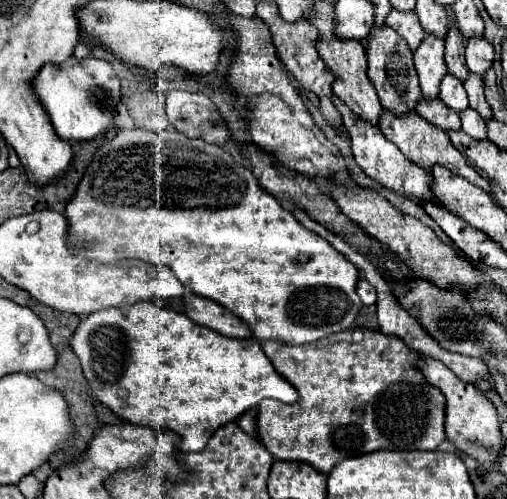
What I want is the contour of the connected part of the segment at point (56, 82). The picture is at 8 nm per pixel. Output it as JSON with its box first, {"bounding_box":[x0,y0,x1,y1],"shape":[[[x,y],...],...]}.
{"bounding_box":[34,57,120,141],"shape":[[[70,57],[62,65],[44,65],[34,79],[34,89],[56,133],[64,141],[90,141],[116,127],[114,117],[120,103],[120,79],[106,59],[86,57],[78,61]]]}

